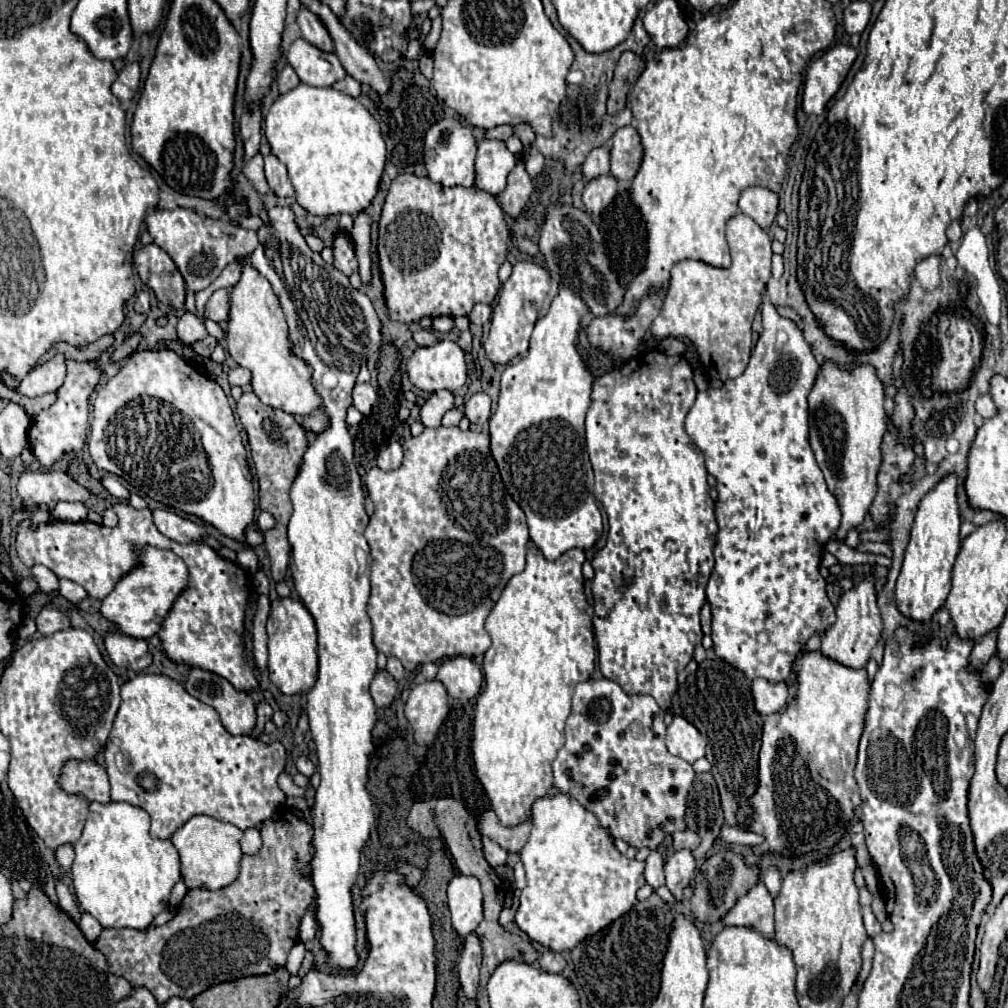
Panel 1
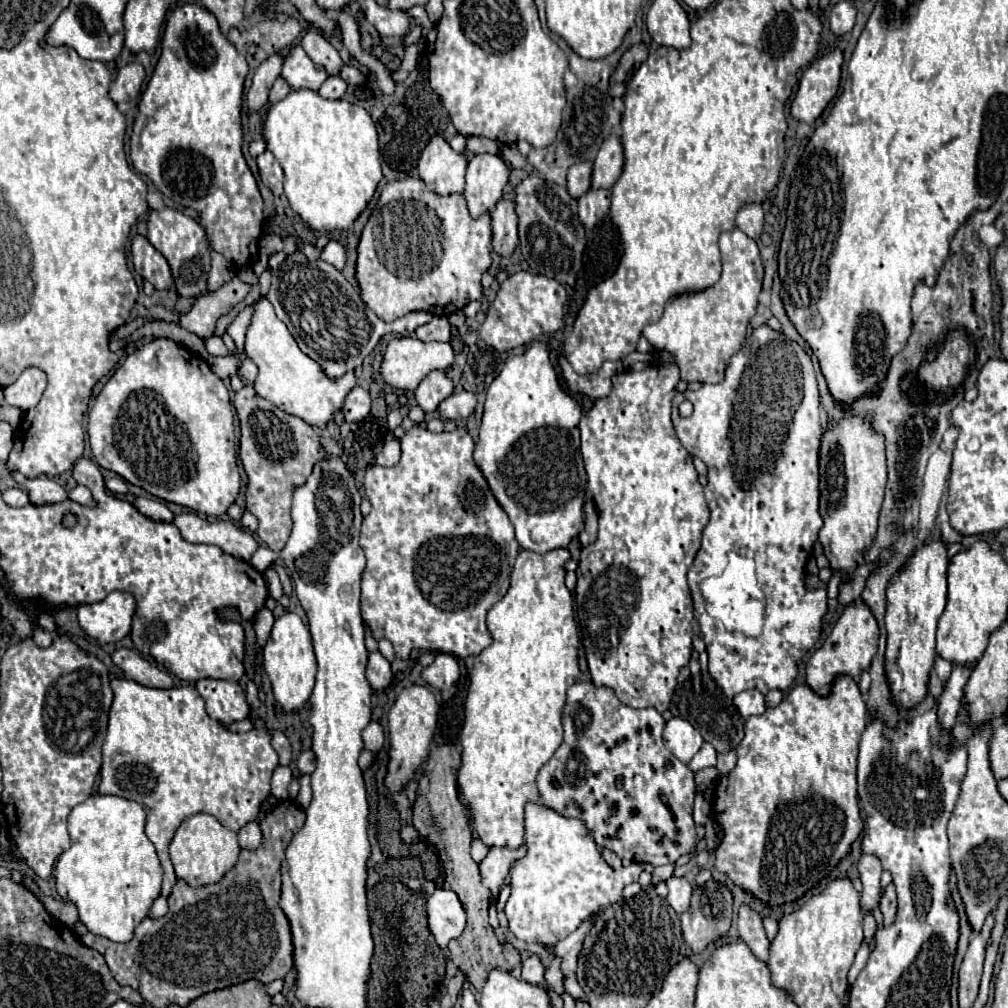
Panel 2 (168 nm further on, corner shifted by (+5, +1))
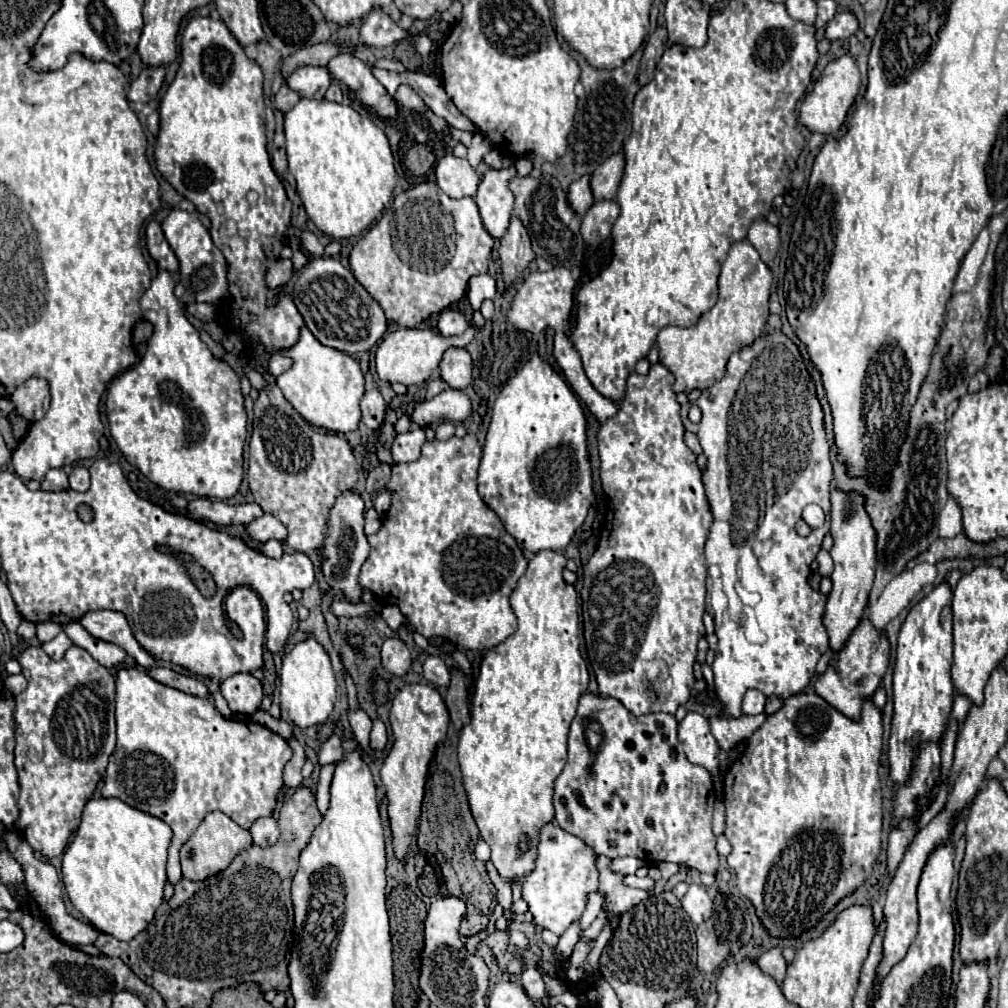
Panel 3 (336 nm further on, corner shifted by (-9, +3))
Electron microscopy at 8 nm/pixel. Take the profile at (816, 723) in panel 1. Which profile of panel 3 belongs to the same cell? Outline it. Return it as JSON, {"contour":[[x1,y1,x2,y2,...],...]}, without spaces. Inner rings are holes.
{"contour":[[802,691,794,697,788,697,780,711,770,715,760,729,752,733,748,739,746,751,724,775,724,803,726,803,726,839,732,845,732,853,728,855,728,867,734,869,738,879,738,889,742,895,746,895,764,923,764,927,774,937,798,937,800,933,808,931,812,925,820,921,820,917,830,911,842,897,852,893,856,887,862,885,862,881,872,873,872,865,876,857,880,855,880,841,882,841,882,795,880,795,880,777,878,777,878,765,880,765,880,753,882,753,882,713,880,709,870,701,864,699,862,705,862,717,860,721,848,719,840,711,836,711,830,703,826,703,820,695]]}

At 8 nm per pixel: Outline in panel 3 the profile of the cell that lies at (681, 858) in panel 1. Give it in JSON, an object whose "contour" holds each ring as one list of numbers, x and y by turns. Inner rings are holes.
{"contour":[[690,883,688,893,682,897,682,907,696,925,706,921,706,917,710,917,710,913,712,913,712,899,706,893,704,885]]}

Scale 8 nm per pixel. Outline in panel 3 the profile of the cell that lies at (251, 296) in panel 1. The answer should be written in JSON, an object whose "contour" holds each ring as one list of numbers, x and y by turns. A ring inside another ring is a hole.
{"contour":[[306,327,300,329,296,345,282,349,282,357,292,359,292,367,276,377,276,385,290,401,290,405,312,425,332,433,354,431,360,423,360,399,364,395,364,373,350,355,324,347]]}

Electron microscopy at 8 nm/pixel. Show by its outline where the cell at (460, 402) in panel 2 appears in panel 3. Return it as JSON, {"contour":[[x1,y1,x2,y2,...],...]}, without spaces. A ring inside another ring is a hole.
{"contour":[[446,389,432,401,422,401,416,405,412,413,412,421,418,423,420,427,428,427,432,423,442,423,442,421,452,421,460,423,468,419,472,413,472,403,464,391,456,389]]}

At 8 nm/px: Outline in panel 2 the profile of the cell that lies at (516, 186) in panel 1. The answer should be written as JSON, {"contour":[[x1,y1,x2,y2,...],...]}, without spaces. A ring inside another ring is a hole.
{"contour":[[506,193,494,211,492,217,492,251,500,257,510,257,518,245,518,217,514,213,512,193]]}

